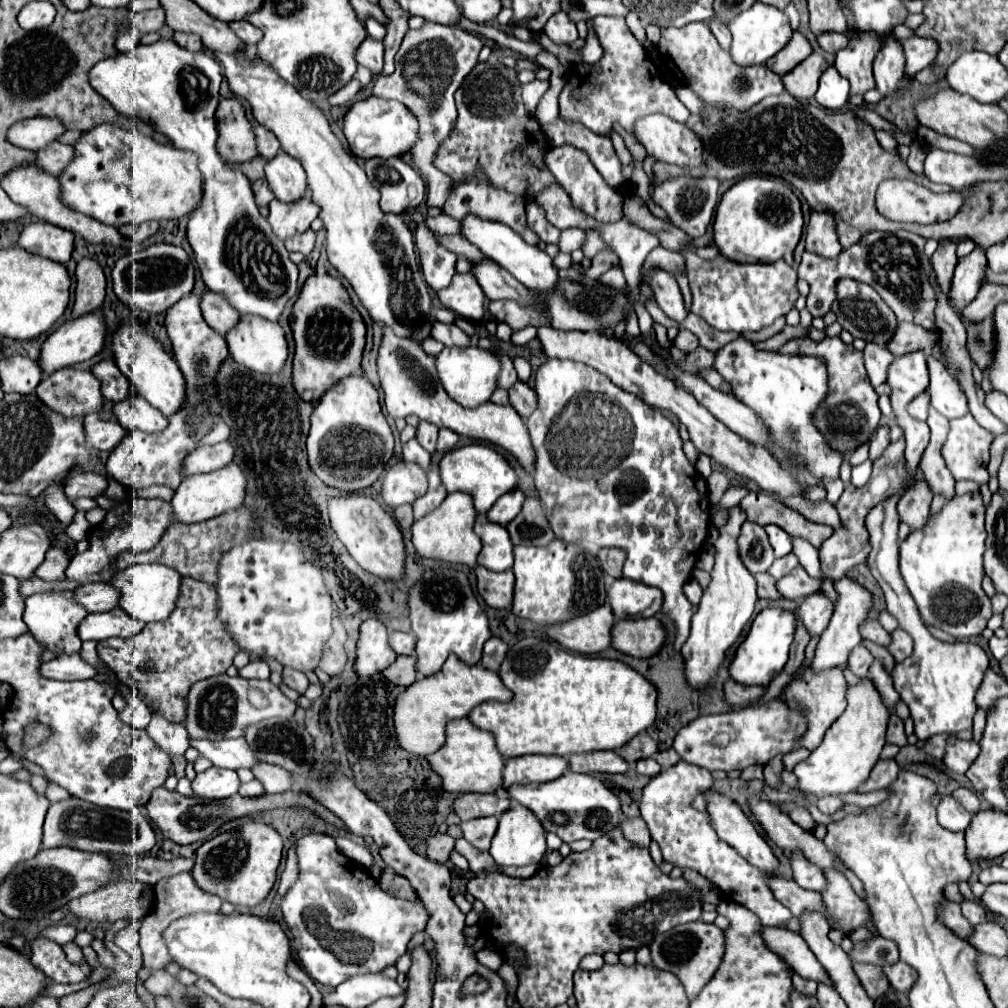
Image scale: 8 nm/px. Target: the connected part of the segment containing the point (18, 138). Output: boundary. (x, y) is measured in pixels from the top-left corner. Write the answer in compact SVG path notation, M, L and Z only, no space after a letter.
M32 117L32 119L20 119L8 129L8 141L16 147L38 151L50 145L58 139L66 129L62 123L56 123L56 119L48 117Z

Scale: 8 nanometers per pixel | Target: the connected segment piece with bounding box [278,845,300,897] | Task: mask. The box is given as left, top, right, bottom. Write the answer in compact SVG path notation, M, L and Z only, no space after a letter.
M292 845L290 847L290 851L288 851L288 857L286 857L286 869L284 869L284 873L282 873L282 877L280 877L280 887L278 887L278 895L286 895L288 893L288 889L298 881L298 873L300 873L300 869L298 869L298 855L296 855L296 845Z

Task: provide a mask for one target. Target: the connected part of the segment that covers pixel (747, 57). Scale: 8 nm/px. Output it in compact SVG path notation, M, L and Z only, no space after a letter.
M756 1L748 11L742 11L740 15L736 15L730 23L728 29L732 33L732 45L728 49L728 55L732 57L732 61L736 65L748 67L748 65L760 65L766 63L772 55L776 55L792 37L792 27L788 17L770 5L764 5L760 1Z

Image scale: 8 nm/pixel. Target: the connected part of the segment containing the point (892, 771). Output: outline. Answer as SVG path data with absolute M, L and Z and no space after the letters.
M888 759L888 761L878 761L870 773L870 779L864 781L860 787L858 787L858 792L860 793L870 793L870 791L876 791L876 789L884 789L884 787L890 787L896 777L898 777L898 771L900 767L896 765L894 759Z

